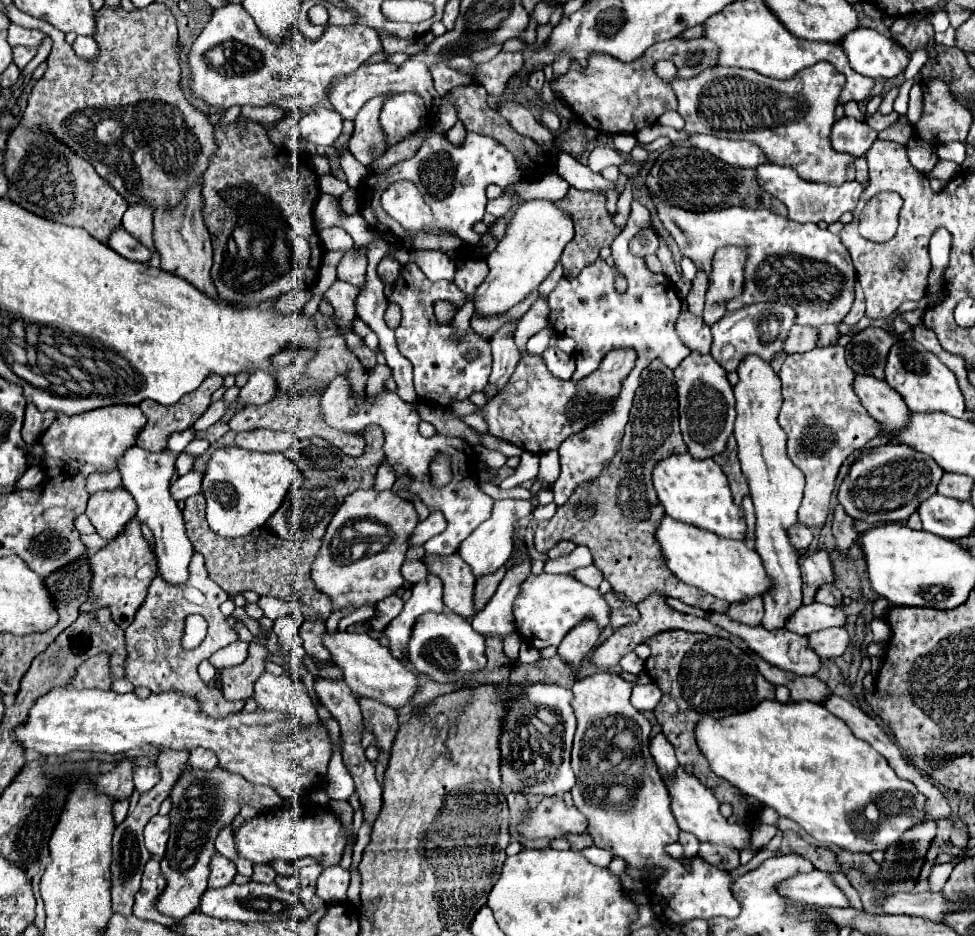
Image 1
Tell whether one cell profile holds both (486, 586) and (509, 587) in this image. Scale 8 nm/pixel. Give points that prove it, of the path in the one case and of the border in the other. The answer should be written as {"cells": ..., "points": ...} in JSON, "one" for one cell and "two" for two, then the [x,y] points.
{"cells":"two","points":[[477,613],[484,609],[485,605],[492,599],[507,570]]}

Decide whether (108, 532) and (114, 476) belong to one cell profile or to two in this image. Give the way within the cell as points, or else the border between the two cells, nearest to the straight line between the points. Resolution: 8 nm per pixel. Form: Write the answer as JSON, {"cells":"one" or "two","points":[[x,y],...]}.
{"cells":"two","points":[[89,495],[92,495],[94,492],[100,490],[113,490],[114,488],[120,487],[122,485]]}

